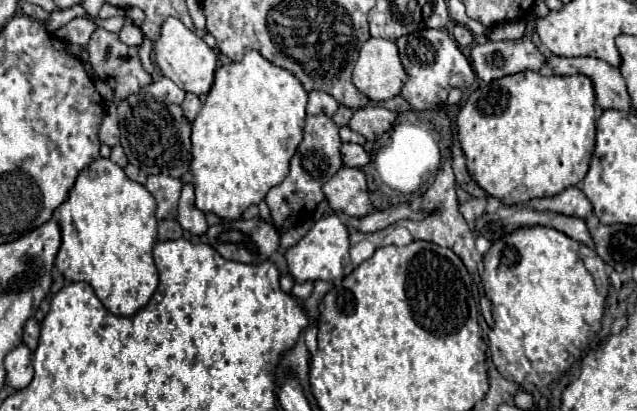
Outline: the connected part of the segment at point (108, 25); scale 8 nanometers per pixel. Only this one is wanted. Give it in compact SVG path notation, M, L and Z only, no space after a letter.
M97 17L97 23L99 23L105 31L119 33L121 27L125 25L125 19L123 19L123 17L111 17L111 19L99 19L99 17Z

